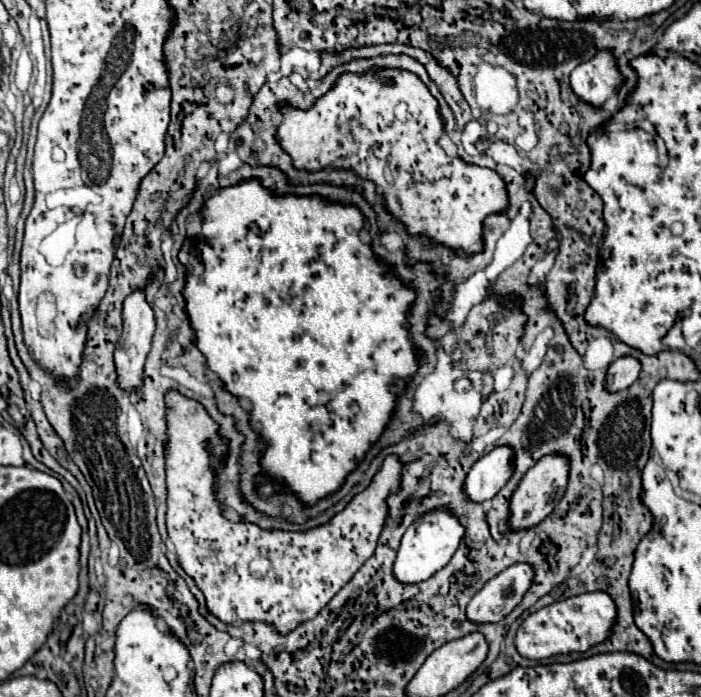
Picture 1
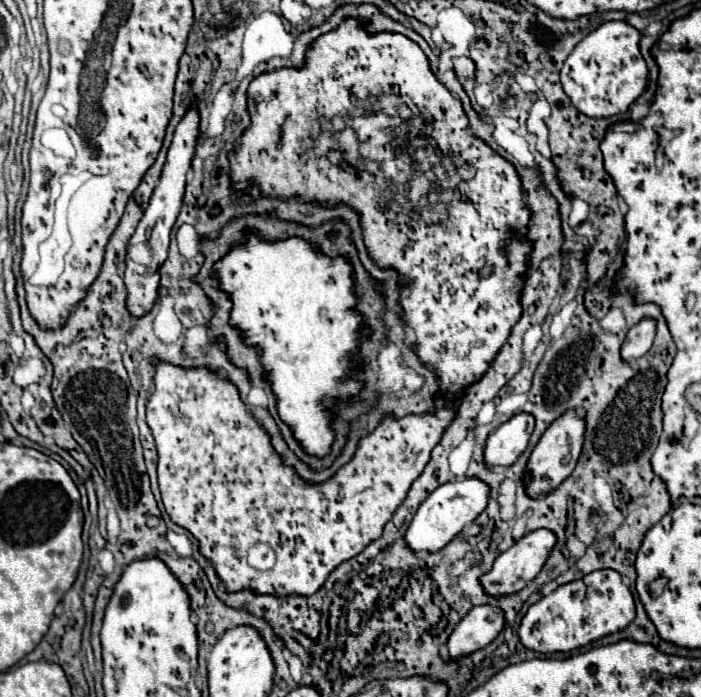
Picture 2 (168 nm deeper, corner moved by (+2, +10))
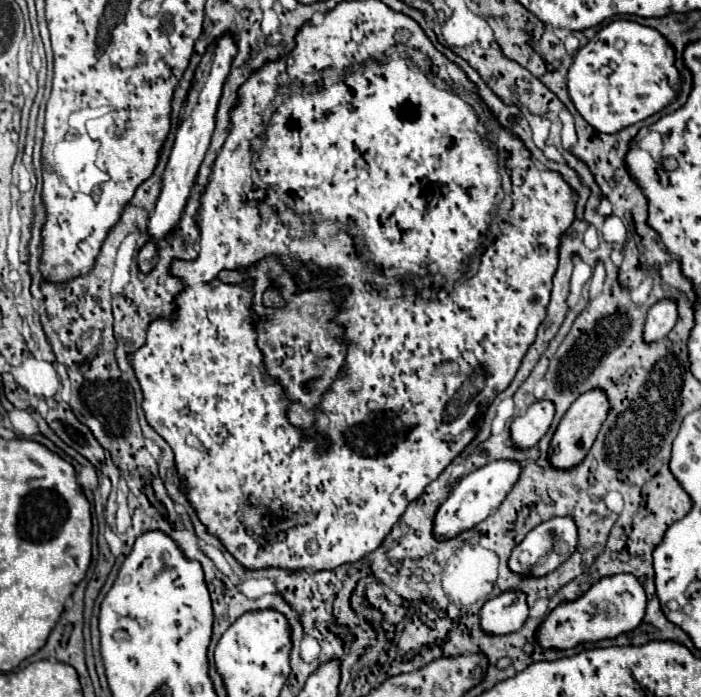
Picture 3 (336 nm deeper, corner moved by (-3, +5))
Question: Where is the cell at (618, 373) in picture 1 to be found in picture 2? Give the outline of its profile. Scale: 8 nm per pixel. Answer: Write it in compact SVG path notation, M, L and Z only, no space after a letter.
M639 321L627 331L627 337L621 345L621 359L639 359L643 357L653 343L655 337L655 321Z

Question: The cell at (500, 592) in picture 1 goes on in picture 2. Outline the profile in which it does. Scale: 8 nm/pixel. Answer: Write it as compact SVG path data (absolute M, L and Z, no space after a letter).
M537 529L537 531L531 531L529 535L525 535L523 539L519 539L511 549L507 549L505 553L501 553L491 571L487 571L479 581L481 581L481 587L487 595L491 597L503 597L503 595L513 595L513 593L519 593L527 583L531 583L537 573L541 571L543 563L547 561L549 557L549 551L553 549L555 545L555 535L547 529Z

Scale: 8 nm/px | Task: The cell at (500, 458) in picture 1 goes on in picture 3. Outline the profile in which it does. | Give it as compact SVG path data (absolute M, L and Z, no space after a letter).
M550 400L534 402L524 416L516 416L510 430L512 430L512 442L514 446L520 446L522 450L528 450L534 446L550 428L554 418L554 404Z

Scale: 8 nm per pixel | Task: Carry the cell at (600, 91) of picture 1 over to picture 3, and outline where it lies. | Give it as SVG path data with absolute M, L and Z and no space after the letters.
M614 20L576 52L568 70L568 92L590 126L604 134L616 134L664 110L676 98L682 76L674 62L676 52L672 44L656 28Z

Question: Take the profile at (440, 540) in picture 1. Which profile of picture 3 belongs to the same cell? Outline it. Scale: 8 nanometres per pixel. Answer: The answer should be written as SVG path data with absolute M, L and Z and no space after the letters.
M494 460L494 462L474 470L472 474L464 476L456 484L456 488L448 496L448 500L440 506L440 510L438 510L436 518L434 518L434 536L438 540L454 538L460 532L470 530L472 526L476 526L484 518L488 518L490 510L498 508L502 504L502 500L508 496L508 492L516 484L520 472L522 472L522 464L518 460Z

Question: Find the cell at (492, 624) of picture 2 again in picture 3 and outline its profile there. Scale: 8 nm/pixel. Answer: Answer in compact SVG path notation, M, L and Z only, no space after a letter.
M508 590L490 598L482 612L482 626L488 634L518 632L528 618L526 594L520 590Z

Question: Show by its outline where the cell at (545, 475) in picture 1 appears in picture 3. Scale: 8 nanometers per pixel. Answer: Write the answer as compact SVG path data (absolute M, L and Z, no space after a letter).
M592 388L584 394L580 394L580 398L568 408L568 412L564 414L564 418L558 424L558 430L550 444L550 462L562 470L568 470L568 468L580 464L584 460L586 450L590 450L592 442L596 440L596 434L598 434L604 418L608 416L608 410L610 410L610 402L602 388Z

